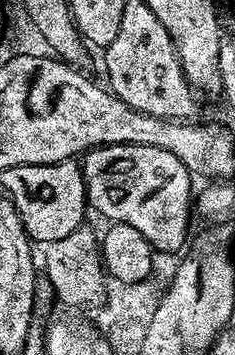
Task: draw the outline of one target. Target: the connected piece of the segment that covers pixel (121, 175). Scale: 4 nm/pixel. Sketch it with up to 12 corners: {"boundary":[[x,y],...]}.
{"boundary":[[97,146],[92,211],[184,249],[193,175],[173,152]]}

